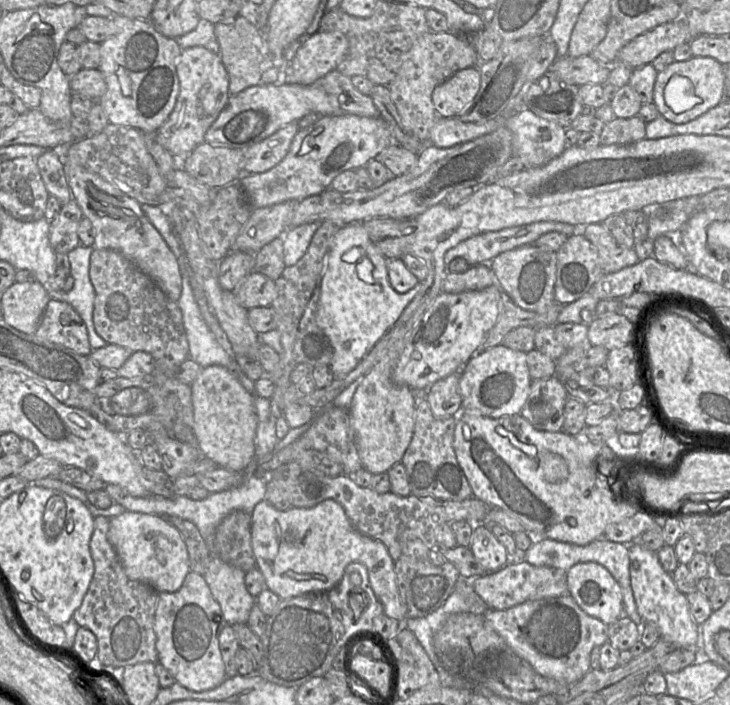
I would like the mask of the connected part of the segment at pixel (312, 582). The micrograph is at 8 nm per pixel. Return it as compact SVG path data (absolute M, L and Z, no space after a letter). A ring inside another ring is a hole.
M262 500L251 513L251 547L256 567L262 572L266 587L280 599L330 590L339 583L346 566L358 562L367 568L370 587L383 606L383 614L400 622L406 619L396 584L396 561L391 558L387 547L381 541L356 530L343 507L334 500L325 500L313 508L290 508L286 511L277 510L266 500Z

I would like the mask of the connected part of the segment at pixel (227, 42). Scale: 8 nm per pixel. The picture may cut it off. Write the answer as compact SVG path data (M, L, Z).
M241 15L231 21L214 24L214 32L220 47L219 55L229 77L231 95L261 83L262 73L273 67L276 60L270 60L265 36Z

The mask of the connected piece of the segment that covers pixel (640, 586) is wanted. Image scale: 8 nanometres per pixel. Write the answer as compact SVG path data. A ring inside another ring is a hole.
M639 541L629 546L630 579L637 611L644 623L653 623L660 632L660 639L670 643L674 648L697 649L700 646L700 626L692 619L687 595L676 587L672 574L666 572L660 564L657 552L644 548Z

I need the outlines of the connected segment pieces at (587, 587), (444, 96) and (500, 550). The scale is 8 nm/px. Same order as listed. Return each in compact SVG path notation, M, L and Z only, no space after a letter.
M596 562L574 565L567 571L569 595L589 616L607 625L624 614L622 591L612 574Z
M469 67L451 75L433 91L432 101L439 117L462 114L476 97L481 85L478 67Z
M475 524L469 548L484 573L496 572L509 562L506 548L483 524Z

